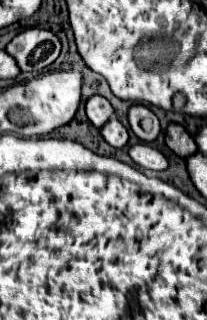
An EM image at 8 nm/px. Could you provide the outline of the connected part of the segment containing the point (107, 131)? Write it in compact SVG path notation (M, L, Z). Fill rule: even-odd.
M112 118L108 124L104 124L100 128L100 134L114 148L124 148L128 144L128 130L116 118Z

